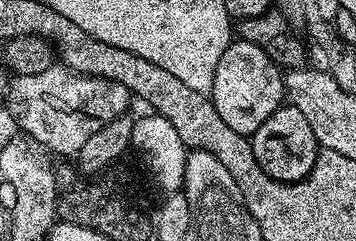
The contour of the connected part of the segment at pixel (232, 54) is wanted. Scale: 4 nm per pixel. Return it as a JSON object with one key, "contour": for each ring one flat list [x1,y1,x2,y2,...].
{"contour":[[233,40,226,48,226,52,222,52,222,60,218,60,210,97,214,108,218,108,218,116,227,126,234,128,234,132,251,136,255,130,262,128,262,123,269,116,274,116,274,112,279,106,285,105,284,74,281,67,277,66,274,60,270,60,270,56,266,56,266,52,262,52,262,48,258,48,258,44]]}

